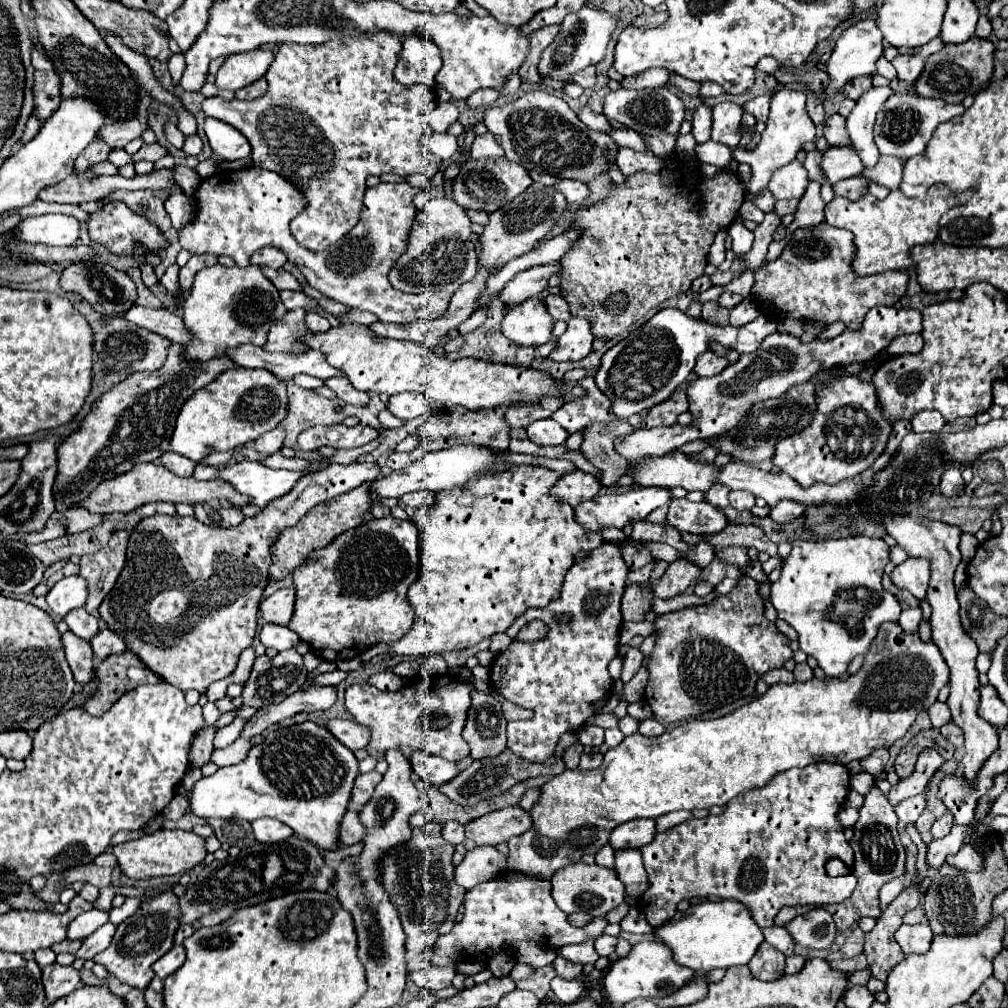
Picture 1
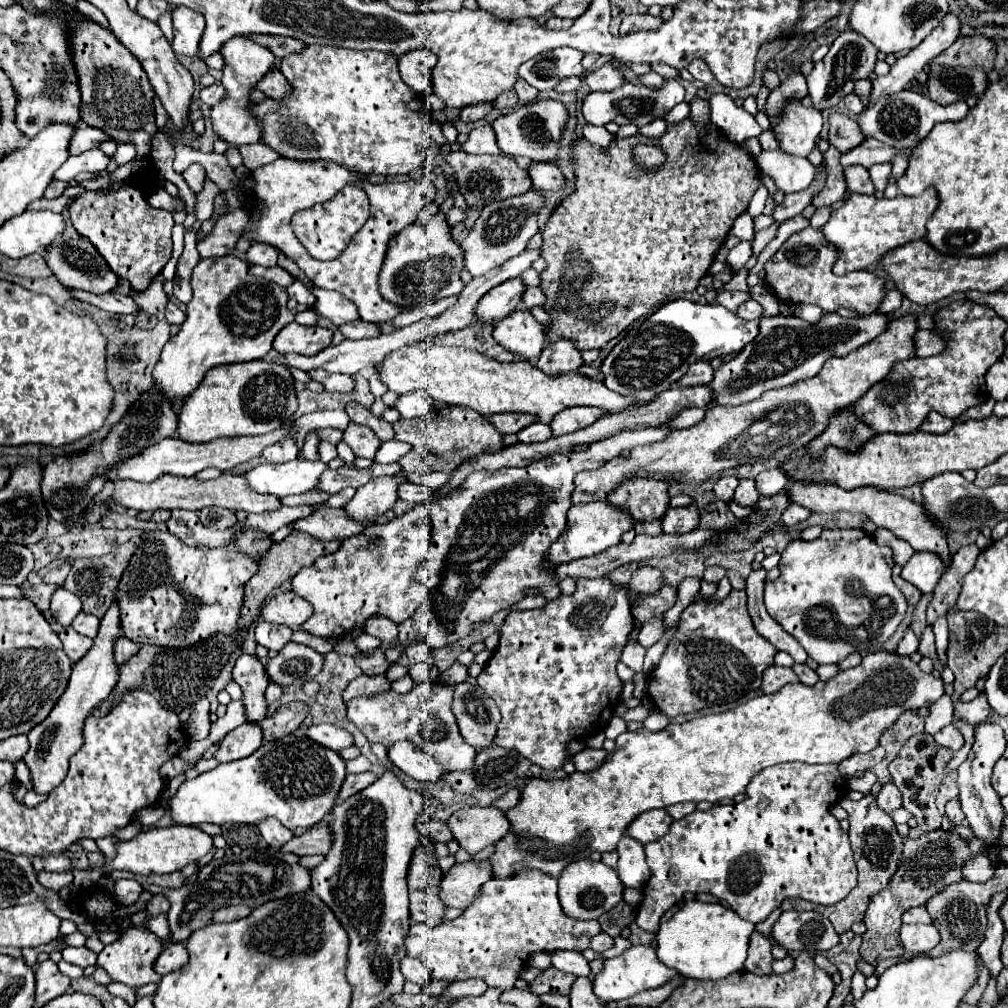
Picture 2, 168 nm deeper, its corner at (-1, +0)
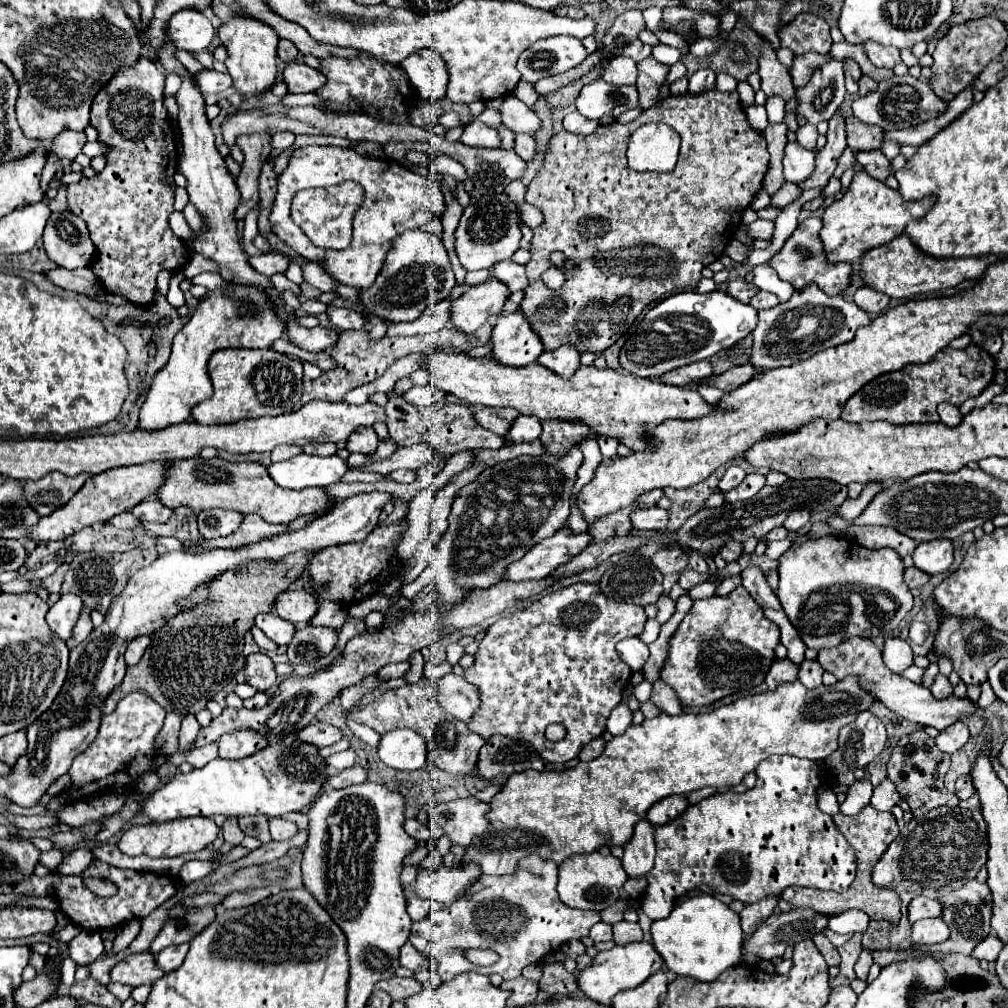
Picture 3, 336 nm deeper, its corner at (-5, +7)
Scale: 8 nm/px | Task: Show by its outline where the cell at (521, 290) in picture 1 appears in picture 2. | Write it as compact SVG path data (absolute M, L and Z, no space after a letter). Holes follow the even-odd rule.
M510 279L502 285L496 285L478 301L476 309L476 319L480 323L496 323L504 317L508 317L514 309L518 309L524 293L524 283L520 279Z

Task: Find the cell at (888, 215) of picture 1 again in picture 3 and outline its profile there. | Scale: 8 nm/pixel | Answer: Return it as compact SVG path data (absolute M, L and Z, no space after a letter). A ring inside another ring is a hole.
M858 170L842 200L832 202L822 216L824 226L820 230L820 238L824 242L828 262L858 262L868 250L902 236L908 222L920 220L930 206L934 206L934 202L934 196L926 196L922 200L904 200L898 190L892 190L884 182L870 178L864 170Z

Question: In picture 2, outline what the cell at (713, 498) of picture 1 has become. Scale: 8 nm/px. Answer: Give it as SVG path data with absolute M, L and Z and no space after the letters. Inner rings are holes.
M726 475L726 477L722 477L722 479L716 481L714 493L716 493L718 499L722 499L724 503L728 503L728 501L732 501L732 495L734 495L736 487L738 487L738 477Z

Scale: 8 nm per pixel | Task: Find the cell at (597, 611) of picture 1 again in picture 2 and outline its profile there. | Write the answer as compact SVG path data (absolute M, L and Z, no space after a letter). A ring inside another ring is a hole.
M578 579L572 595L560 595L542 609L512 611L498 635L498 647L492 653L488 665L476 677L478 685L496 701L502 719L496 729L494 745L514 749L542 769L560 769L568 753L572 739L586 741L606 727L606 721L614 715L614 707L620 703L622 681L616 675L616 663L622 649L628 643L628 635L634 629L634 617L630 613L630 601L622 587L600 579Z

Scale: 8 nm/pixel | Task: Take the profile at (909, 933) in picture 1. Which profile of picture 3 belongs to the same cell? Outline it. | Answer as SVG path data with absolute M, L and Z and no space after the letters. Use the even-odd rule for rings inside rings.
M942 918L918 920L912 924L912 942L914 944L940 944L948 938L950 930Z

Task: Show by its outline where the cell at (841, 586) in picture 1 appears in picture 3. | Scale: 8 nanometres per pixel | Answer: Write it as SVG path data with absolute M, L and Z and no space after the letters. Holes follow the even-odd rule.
M800 532L792 546L778 558L778 590L776 596L790 618L792 626L798 630L800 638L808 648L822 650L822 648L836 648L848 638L864 636L888 636L898 628L904 616L912 610L912 592L902 580L904 564L902 558L892 548L870 550L858 544L852 538L844 536L822 536L810 538L806 532Z

